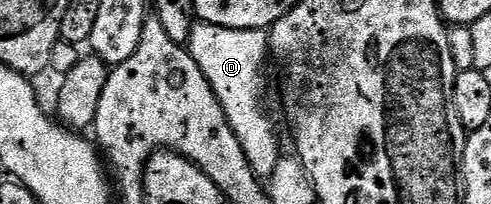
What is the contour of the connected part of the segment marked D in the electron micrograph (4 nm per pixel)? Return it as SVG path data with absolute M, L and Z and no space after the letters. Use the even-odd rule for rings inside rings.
M199 22L192 29L188 50L200 65L205 79L212 85L253 171L259 179L268 181L282 158L274 125L261 108L264 79L259 72L265 59L268 59L269 34L260 30L224 29L222 26Z

